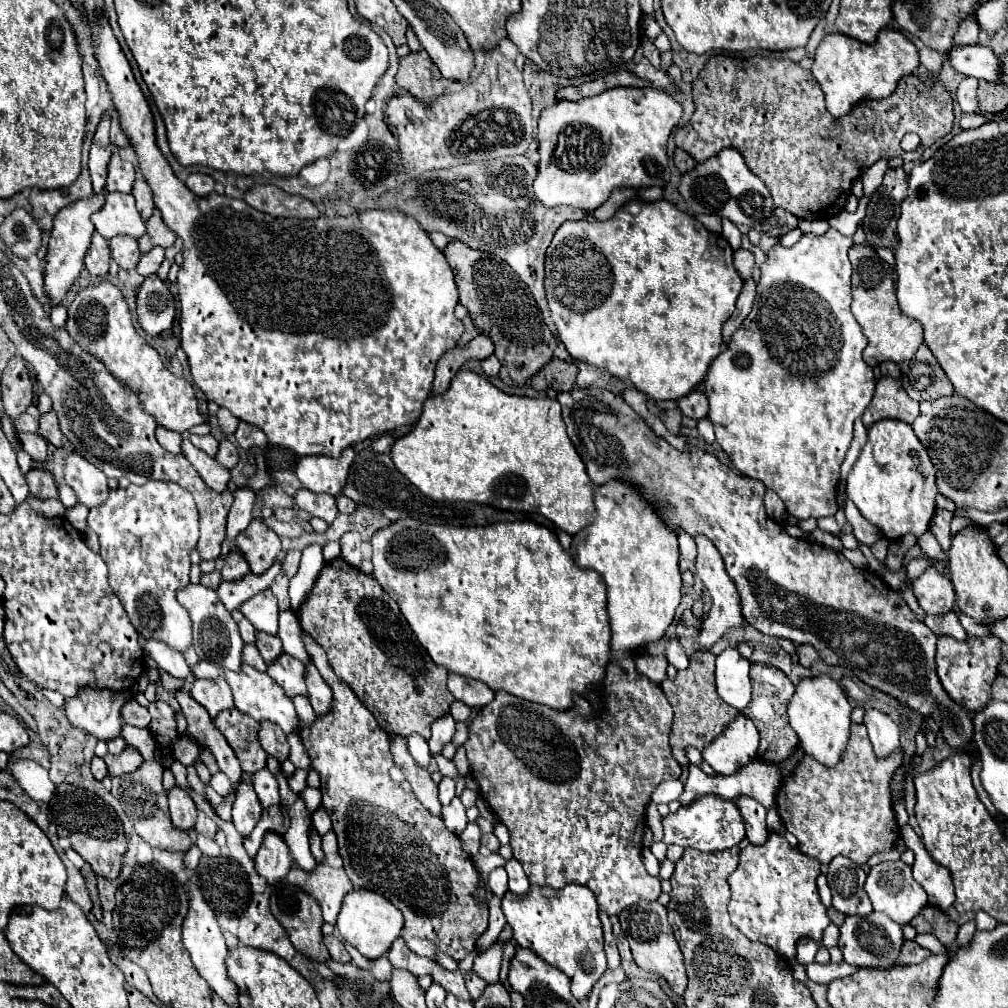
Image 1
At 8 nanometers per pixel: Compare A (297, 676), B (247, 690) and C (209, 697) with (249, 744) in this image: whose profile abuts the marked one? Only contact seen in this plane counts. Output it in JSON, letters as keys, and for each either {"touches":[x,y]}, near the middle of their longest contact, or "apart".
{"A":"apart","B":{"touches":[247,714]},"C":{"touches":[223,710]}}

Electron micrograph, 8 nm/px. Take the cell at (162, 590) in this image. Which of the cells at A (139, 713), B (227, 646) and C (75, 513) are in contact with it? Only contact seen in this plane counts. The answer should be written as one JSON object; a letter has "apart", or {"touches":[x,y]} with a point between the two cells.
{"A":"apart","B":{"touches":[187,611]},"C":{"touches":[86,518]}}

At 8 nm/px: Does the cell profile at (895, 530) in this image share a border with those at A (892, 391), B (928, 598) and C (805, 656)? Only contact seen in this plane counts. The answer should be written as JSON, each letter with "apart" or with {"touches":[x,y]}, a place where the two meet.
{"A":{"touches":[890,418]},"B":"apart","C":"apart"}

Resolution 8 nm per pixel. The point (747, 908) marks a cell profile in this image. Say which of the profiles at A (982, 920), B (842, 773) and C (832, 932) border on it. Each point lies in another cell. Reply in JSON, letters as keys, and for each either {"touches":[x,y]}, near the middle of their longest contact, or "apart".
{"A":"apart","B":{"touches":[808,855]},"C":{"touches":[823,931]}}

